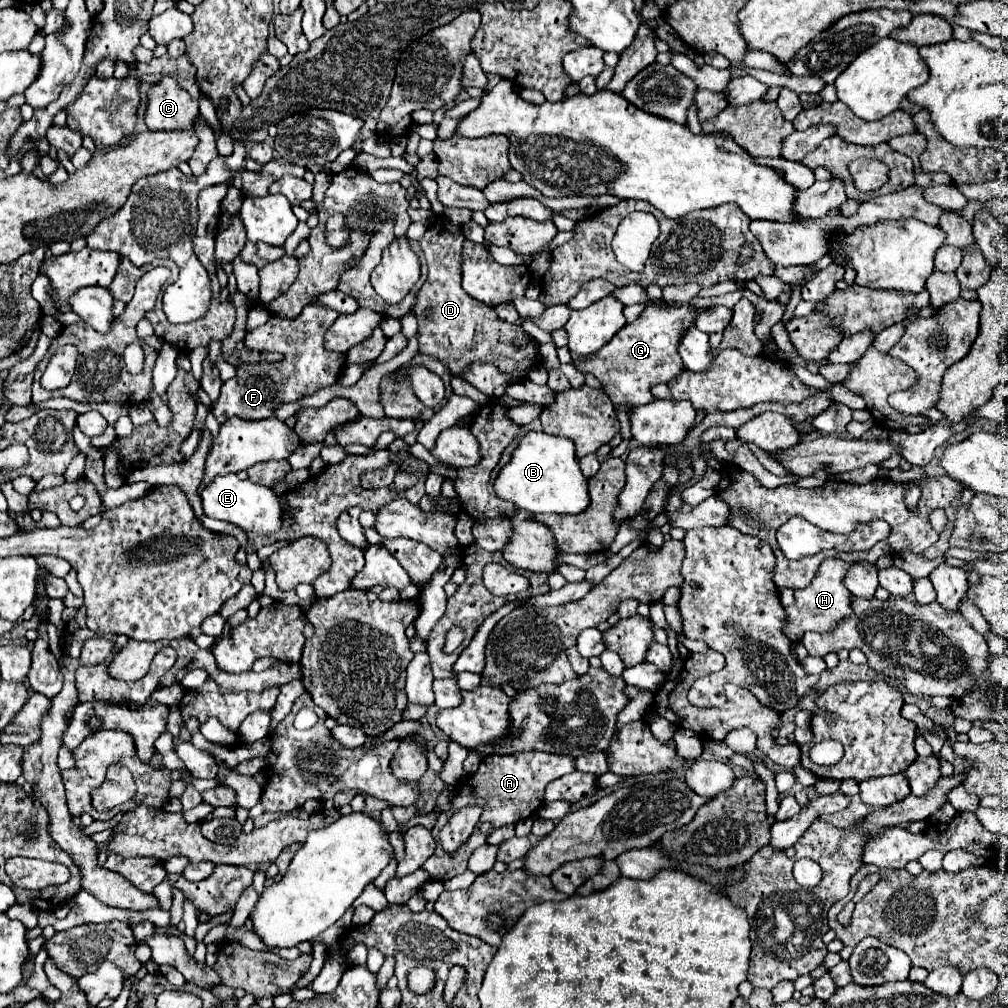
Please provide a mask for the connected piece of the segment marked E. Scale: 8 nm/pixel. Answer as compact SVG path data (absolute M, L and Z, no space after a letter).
M230 473L230 475L216 475L210 483L206 483L198 491L198 495L202 499L206 517L228 521L244 531L256 531L256 533L274 533L280 529L282 507L278 495L270 487L254 485L250 479L240 481L234 473Z

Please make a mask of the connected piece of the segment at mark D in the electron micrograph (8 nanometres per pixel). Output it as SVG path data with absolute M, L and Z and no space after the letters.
M428 225L420 247L428 261L428 281L416 293L412 311L418 321L420 353L438 357L454 375L468 367L468 363L494 363L500 371L510 373L514 379L524 377L532 367L542 365L538 343L532 341L526 349L514 349L514 339L522 339L526 333L514 323L502 321L492 307L474 301L460 285L462 275L462 243L464 235L456 225Z

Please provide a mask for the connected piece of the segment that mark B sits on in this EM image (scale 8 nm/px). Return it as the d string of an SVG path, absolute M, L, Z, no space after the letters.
M530 431L522 437L512 451L510 461L494 479L494 493L496 497L532 513L574 515L582 513L582 509L590 505L588 481L580 473L578 461L574 457L574 443L570 439L546 435L544 431Z

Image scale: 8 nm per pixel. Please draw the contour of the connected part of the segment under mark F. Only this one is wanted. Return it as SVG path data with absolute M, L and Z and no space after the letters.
M314 303L308 305L302 311L302 355L294 357L294 359L284 359L280 363L270 363L268 367L256 367L256 365L244 365L242 369L238 369L236 377L226 381L222 385L222 393L216 401L214 407L214 417L218 419L218 423L230 419L230 417L242 417L242 419L266 419L274 415L274 409L286 401L298 401L306 395L316 393L322 387L328 387L334 383L334 373L338 373L338 357L346 357L346 355L336 355L330 353L328 349L324 349L324 333L328 331L328 327L336 321L340 313Z

